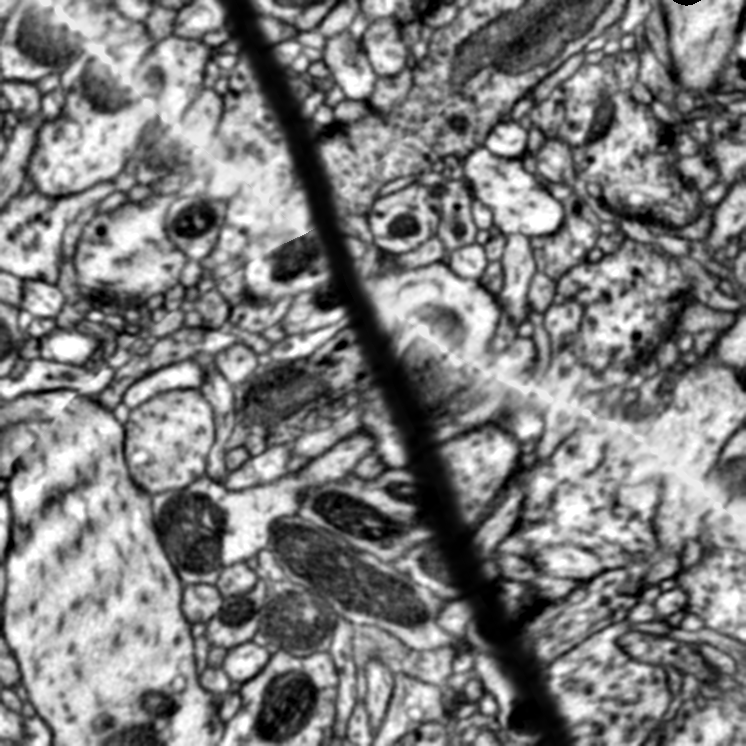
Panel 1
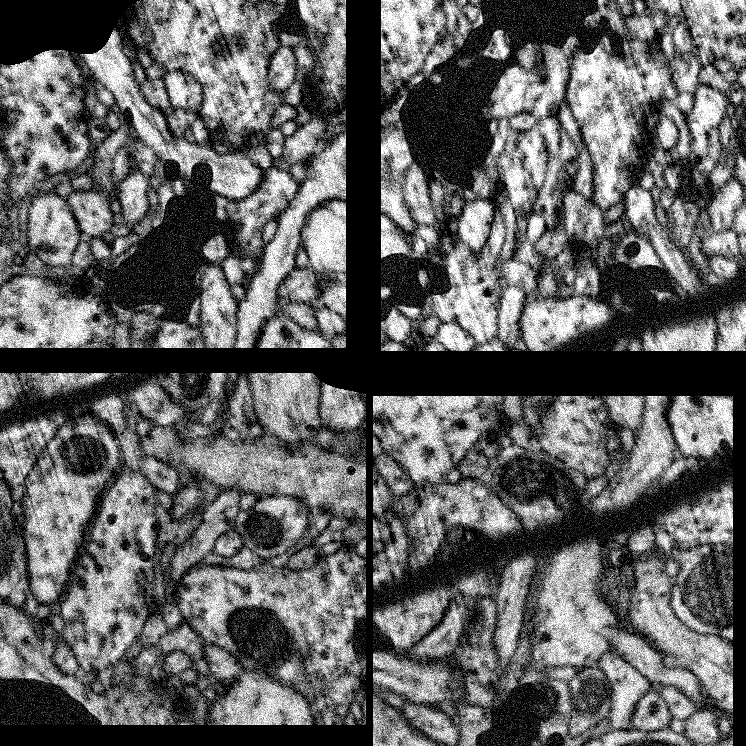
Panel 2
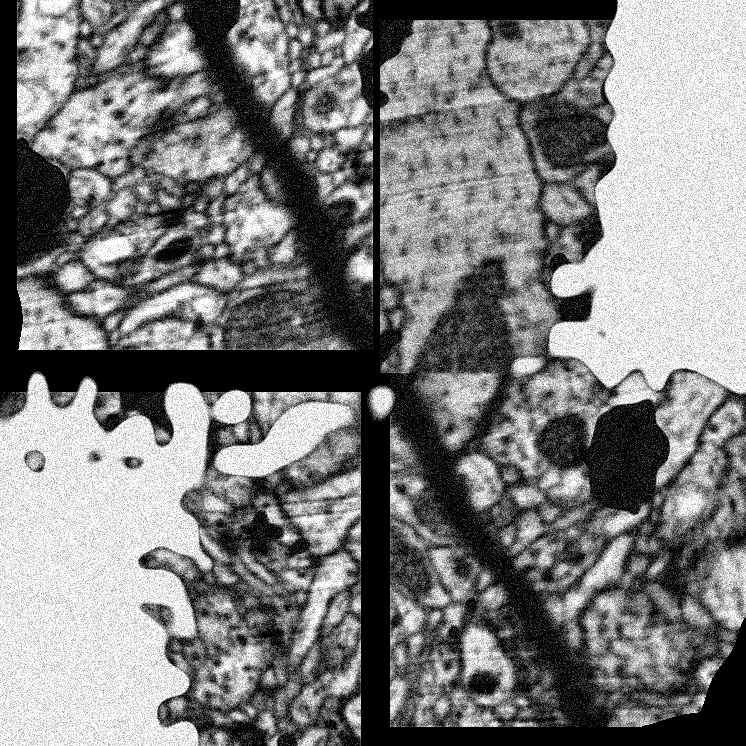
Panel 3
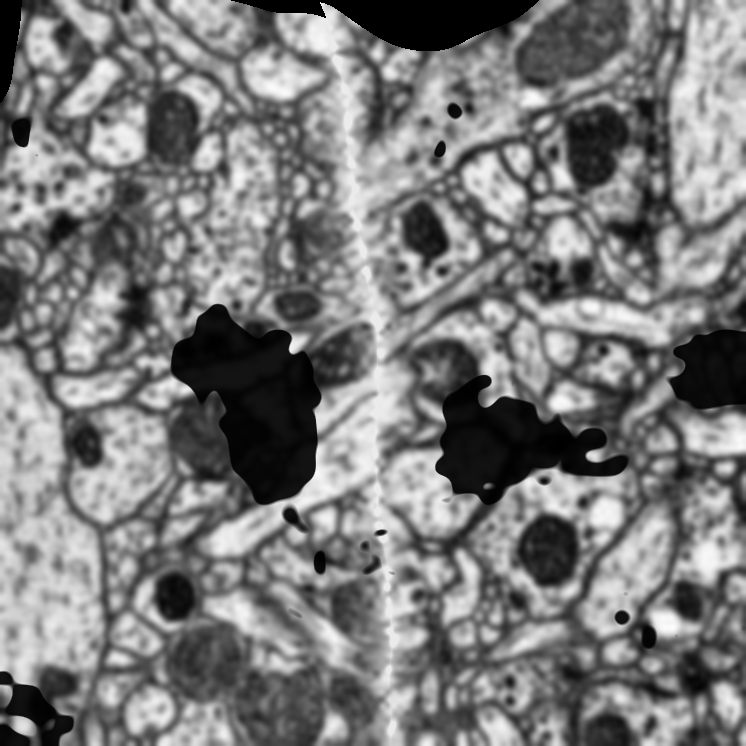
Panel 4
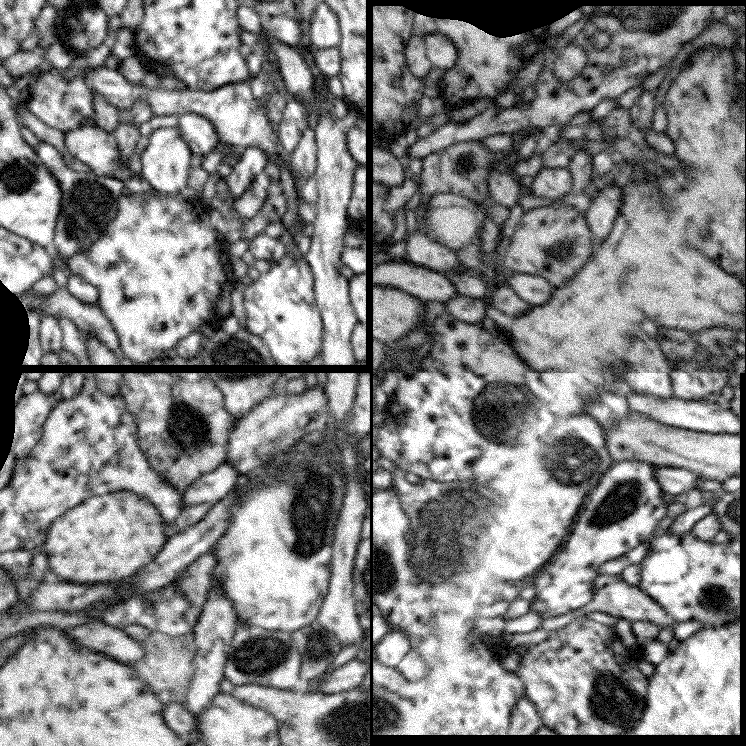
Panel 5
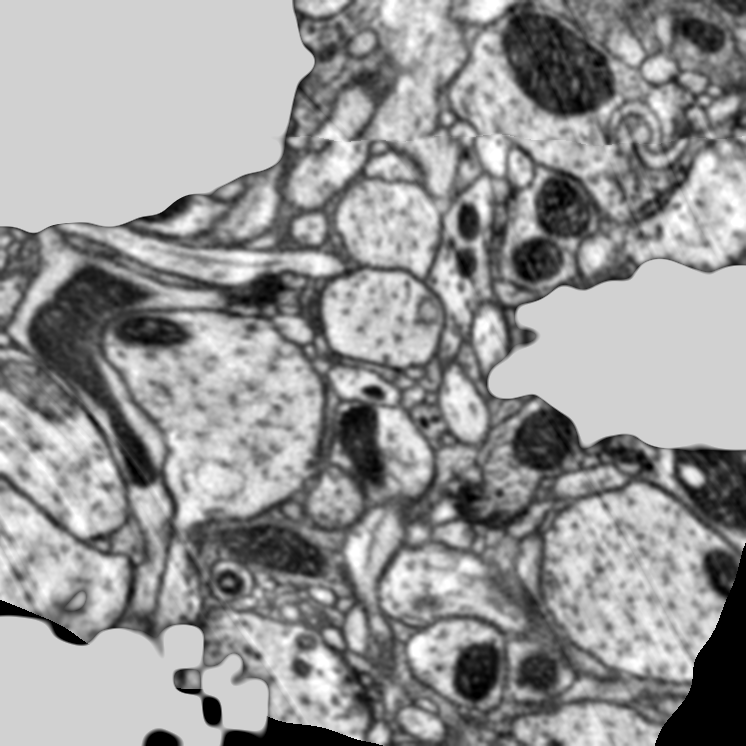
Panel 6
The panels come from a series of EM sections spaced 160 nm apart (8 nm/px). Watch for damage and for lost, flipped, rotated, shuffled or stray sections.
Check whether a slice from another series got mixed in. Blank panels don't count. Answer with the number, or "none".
6

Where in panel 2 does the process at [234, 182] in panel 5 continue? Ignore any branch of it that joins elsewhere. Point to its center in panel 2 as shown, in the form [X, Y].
[134, 196]

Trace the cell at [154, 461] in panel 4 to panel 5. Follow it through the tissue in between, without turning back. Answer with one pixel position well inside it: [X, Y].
[104, 539]

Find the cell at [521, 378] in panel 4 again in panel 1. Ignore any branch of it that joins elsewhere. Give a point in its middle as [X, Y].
[519, 266]

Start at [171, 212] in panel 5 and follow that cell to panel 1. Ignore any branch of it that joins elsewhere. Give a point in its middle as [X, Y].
[125, 259]

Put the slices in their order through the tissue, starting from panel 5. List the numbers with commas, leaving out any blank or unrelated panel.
5, 2, 1, 3, 4

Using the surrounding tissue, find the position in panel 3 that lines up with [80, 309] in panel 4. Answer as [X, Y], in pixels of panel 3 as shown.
[133, 218]

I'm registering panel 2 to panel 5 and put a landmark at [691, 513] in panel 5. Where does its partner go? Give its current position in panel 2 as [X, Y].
[209, 531]

